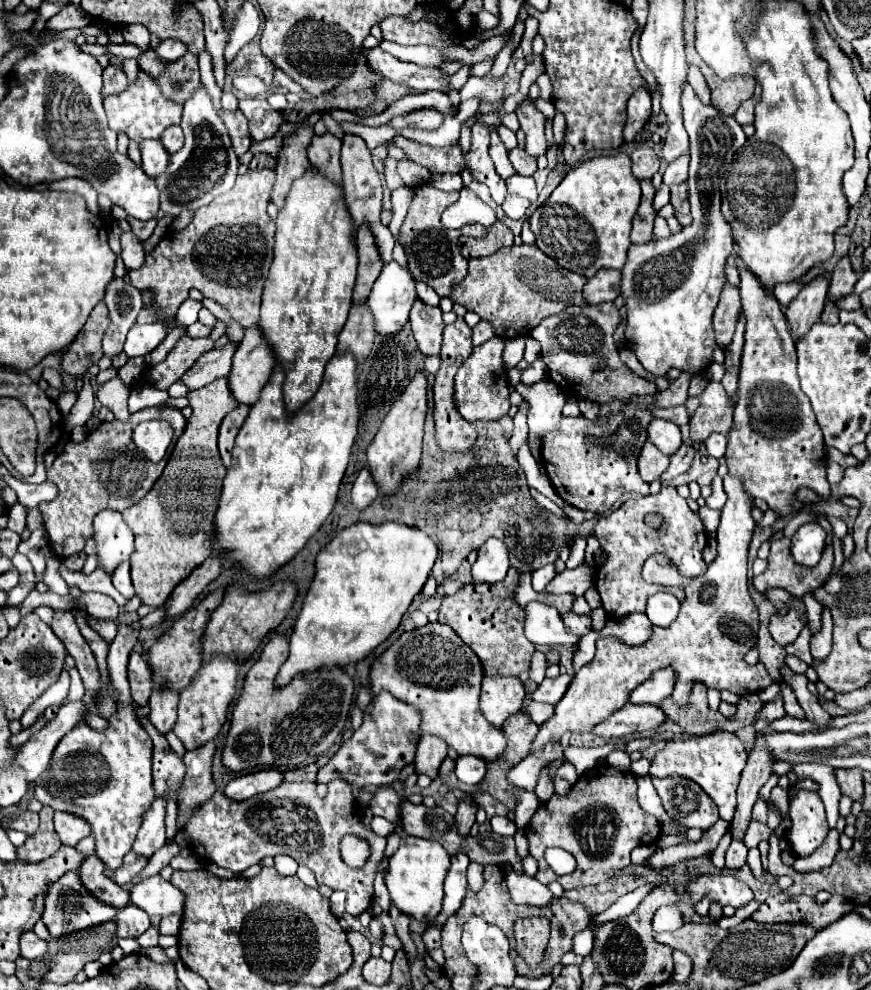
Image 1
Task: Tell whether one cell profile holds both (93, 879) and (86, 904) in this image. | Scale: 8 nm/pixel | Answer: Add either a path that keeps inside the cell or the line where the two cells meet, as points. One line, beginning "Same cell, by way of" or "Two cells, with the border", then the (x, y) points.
Two cells, with the border (79, 870), (81, 882), (84, 883), (89, 894), (101, 899), (101, 902), (109, 903), (120, 909)

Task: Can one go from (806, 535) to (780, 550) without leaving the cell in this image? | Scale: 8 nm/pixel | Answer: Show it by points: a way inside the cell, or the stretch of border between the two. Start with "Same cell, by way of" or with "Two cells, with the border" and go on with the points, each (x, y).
Two cells, with the border (790, 539), (790, 551), (794, 561), (798, 565), (809, 568), (816, 567), (821, 561), (821, 556), (827, 546)

